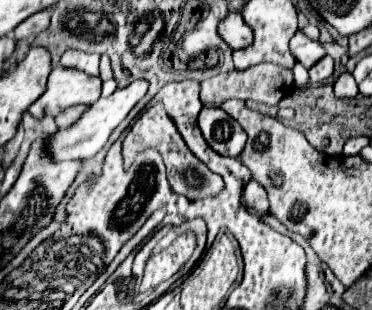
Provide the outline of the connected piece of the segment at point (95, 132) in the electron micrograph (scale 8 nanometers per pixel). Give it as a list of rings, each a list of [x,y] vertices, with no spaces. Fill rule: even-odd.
[[[135,80],[127,88],[115,90],[109,98],[99,98],[95,104],[91,104],[91,108],[85,110],[85,114],[75,124],[71,124],[69,128],[57,130],[51,136],[51,140],[45,142],[45,150],[47,150],[49,158],[53,162],[63,162],[63,160],[87,160],[87,158],[95,156],[105,146],[111,132],[125,120],[129,110],[145,96],[147,86],[149,84],[145,80]]]

